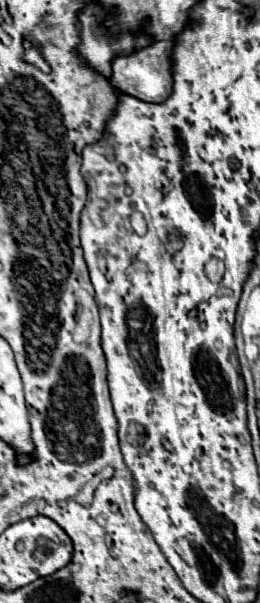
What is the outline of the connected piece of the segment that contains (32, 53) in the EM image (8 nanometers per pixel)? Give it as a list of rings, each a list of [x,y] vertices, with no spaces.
[[[25,43],[25,61],[33,63],[35,67],[41,67],[41,71],[49,71],[49,65],[45,63],[45,59],[41,59],[41,53],[31,43]]]

